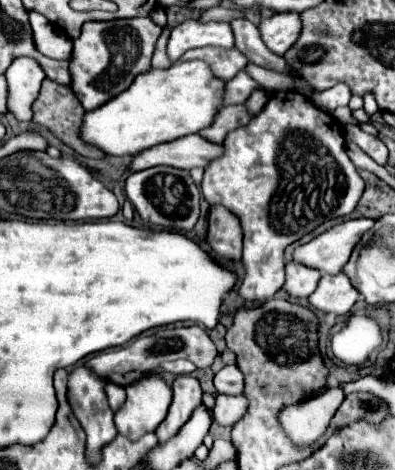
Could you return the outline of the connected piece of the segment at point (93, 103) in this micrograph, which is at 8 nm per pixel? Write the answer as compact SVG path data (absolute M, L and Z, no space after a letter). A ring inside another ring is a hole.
M130 18L112 22L86 22L80 38L74 40L74 56L70 60L72 90L82 102L84 110L96 110L116 94L124 92L134 76L150 70L156 40L162 28L152 18ZM108 74L108 76L106 76Z

